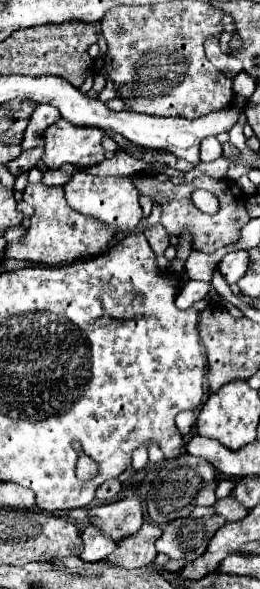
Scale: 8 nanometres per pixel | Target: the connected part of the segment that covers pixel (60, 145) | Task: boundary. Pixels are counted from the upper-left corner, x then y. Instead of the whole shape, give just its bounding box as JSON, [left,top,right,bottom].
[42,119,104,169]

